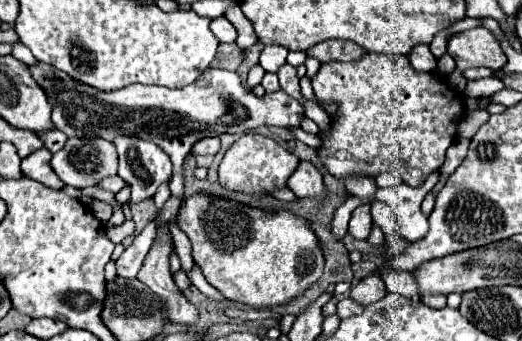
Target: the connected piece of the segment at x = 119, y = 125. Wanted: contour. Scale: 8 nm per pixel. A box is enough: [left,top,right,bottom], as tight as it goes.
[28,62,302,172]

